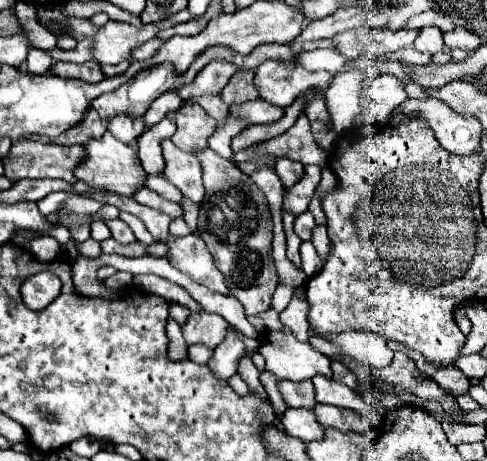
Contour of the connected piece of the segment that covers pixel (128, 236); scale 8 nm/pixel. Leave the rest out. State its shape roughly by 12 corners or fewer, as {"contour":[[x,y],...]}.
{"contour":[[119,218],[106,220],[111,236],[122,244],[136,240]]}

